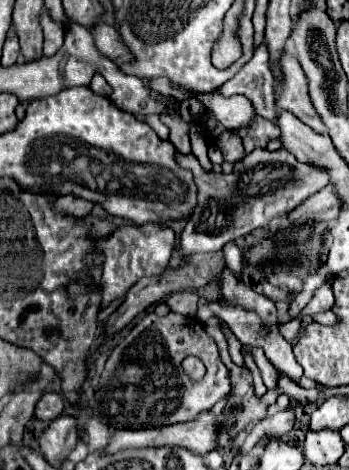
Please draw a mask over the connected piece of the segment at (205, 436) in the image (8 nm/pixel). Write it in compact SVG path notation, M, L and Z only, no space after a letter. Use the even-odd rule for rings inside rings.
M203 412L195 420L179 424L117 432L111 438L105 454L113 454L125 448L161 446L161 444L193 448L193 452L197 454L207 454L219 446L219 422L215 420L215 416L211 416L211 412Z

